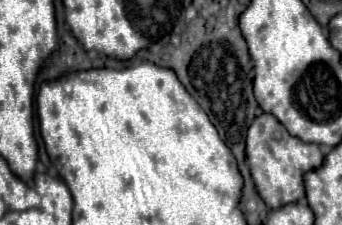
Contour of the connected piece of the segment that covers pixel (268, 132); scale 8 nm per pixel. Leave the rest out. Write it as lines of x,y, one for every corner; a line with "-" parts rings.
258,114
246,132
246,160
250,166
252,180
260,198
268,204
268,208
280,208
284,204
296,202
304,198
304,172
318,168
324,160
318,144
306,144
300,138
294,138
278,118
272,114

